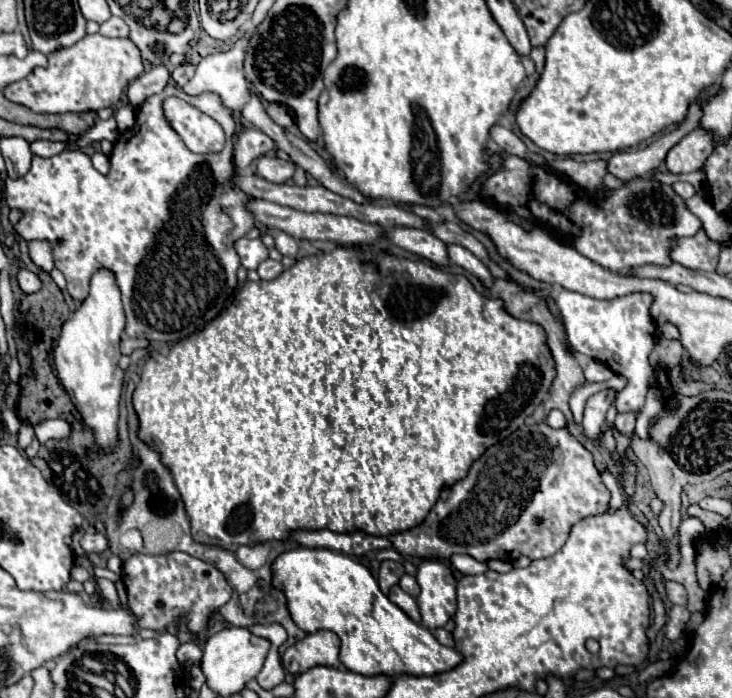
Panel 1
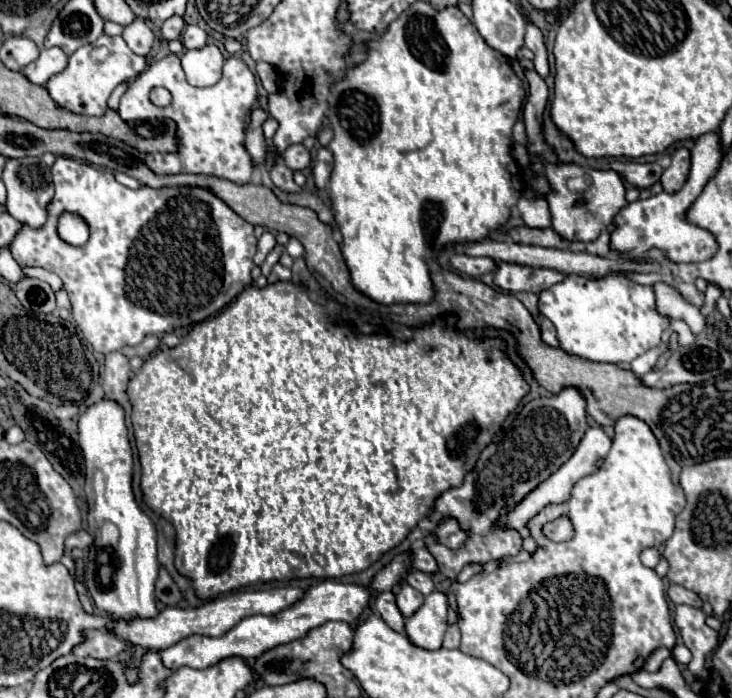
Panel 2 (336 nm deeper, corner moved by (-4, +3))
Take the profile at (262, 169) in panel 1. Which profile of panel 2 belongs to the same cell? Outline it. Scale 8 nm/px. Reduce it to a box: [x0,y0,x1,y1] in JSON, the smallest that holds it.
[284,145,312,171]

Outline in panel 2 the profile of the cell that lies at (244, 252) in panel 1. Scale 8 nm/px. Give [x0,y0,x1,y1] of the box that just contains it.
[254,231,276,265]

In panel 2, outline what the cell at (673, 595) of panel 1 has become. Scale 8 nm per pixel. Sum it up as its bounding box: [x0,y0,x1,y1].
[668,583,702,607]

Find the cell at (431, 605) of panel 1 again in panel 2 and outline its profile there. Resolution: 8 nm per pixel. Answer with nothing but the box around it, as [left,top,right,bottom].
[406,591,446,651]

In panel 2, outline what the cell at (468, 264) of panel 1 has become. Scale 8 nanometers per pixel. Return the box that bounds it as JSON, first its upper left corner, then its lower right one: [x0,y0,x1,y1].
[494,263,566,293]

